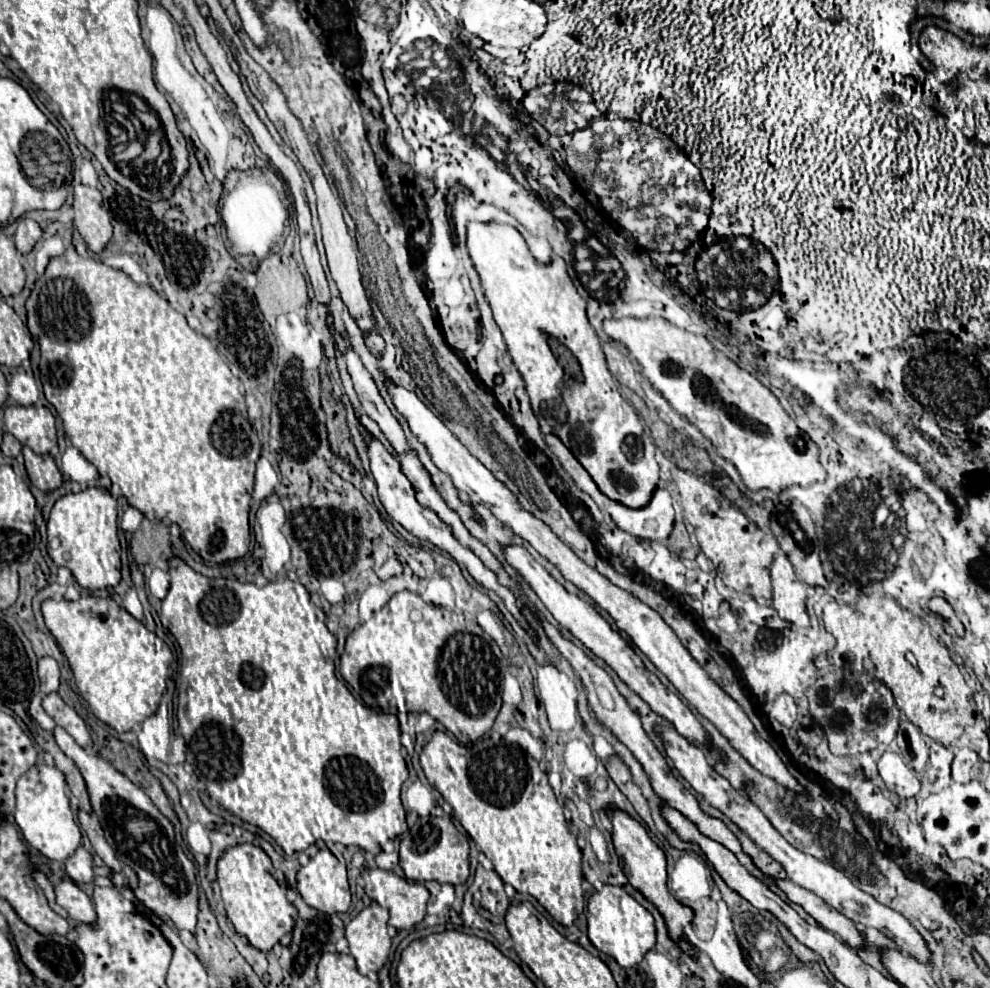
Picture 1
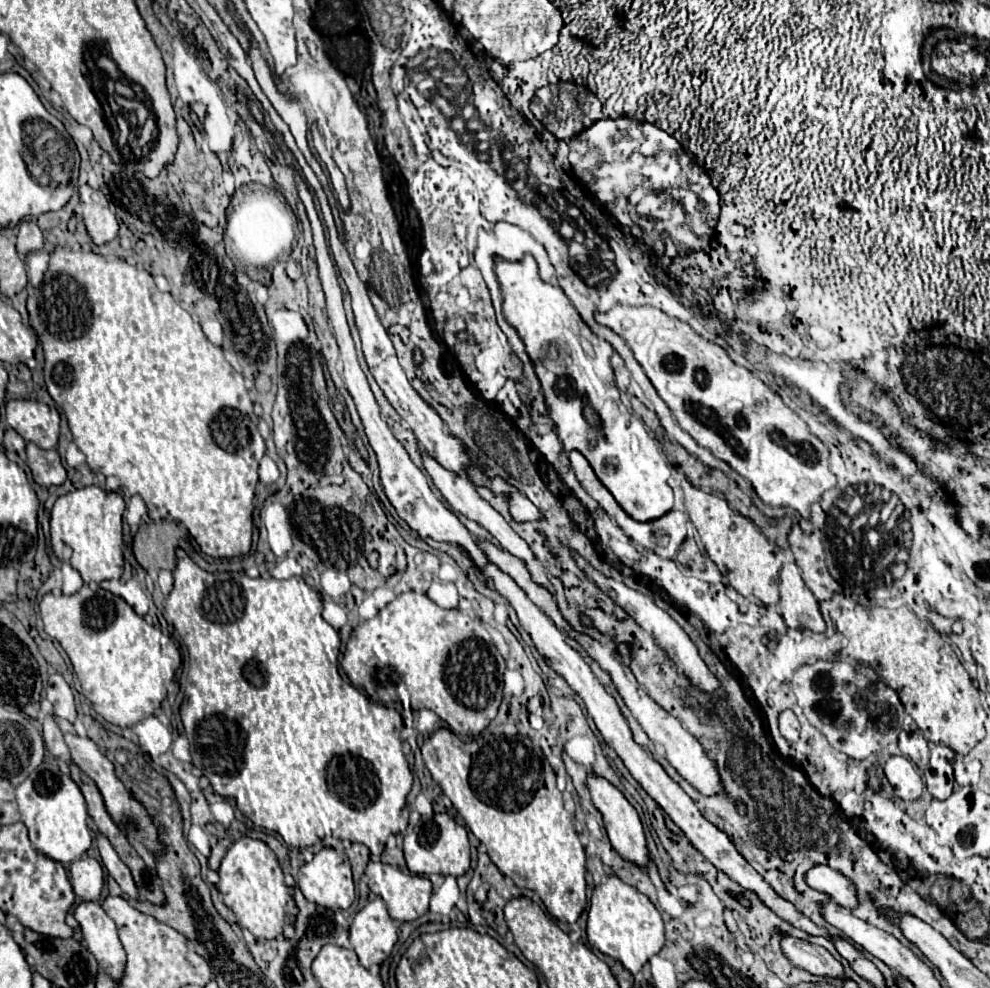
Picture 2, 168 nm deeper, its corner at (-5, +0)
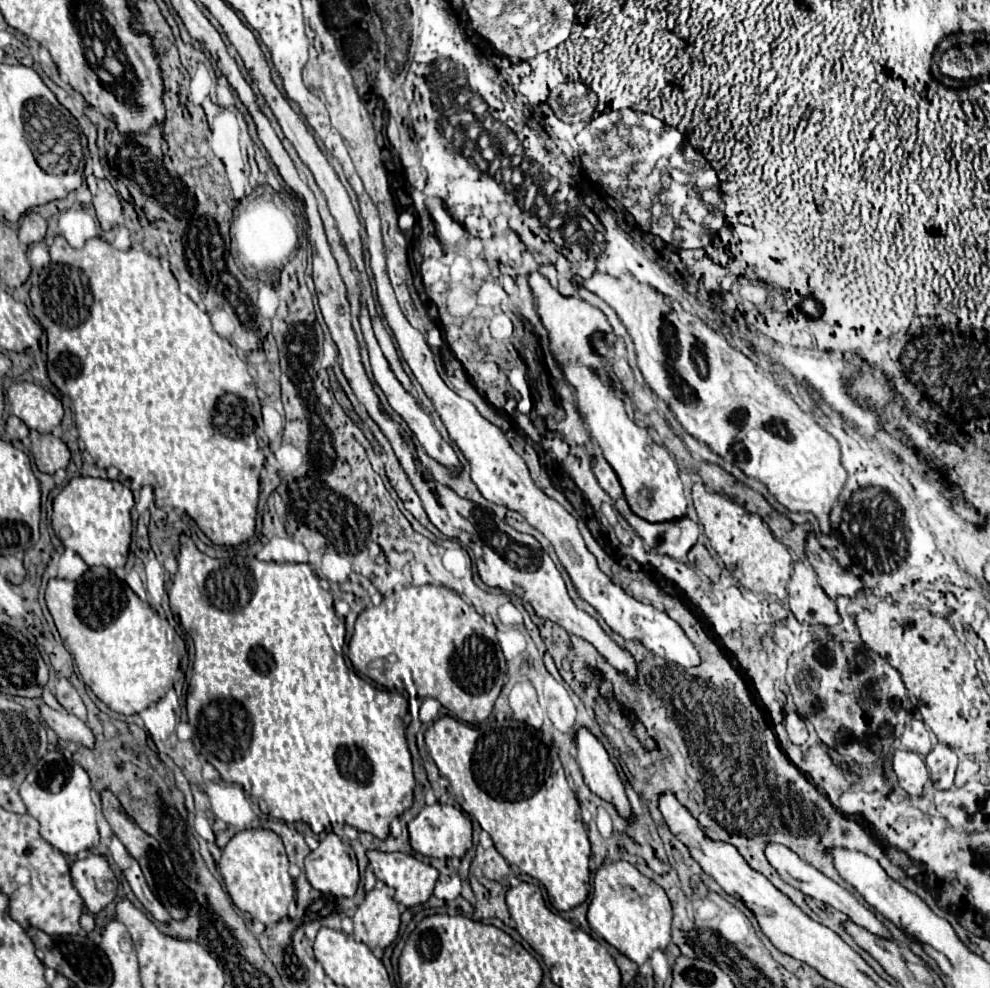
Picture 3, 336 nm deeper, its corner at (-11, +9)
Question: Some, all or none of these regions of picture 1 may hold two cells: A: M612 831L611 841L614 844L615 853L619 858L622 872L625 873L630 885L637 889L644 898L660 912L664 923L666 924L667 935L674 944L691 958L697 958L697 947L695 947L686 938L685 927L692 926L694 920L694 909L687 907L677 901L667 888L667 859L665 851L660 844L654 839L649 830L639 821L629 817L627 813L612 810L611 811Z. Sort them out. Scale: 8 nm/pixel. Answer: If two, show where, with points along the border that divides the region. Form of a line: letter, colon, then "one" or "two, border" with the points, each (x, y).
A: one

